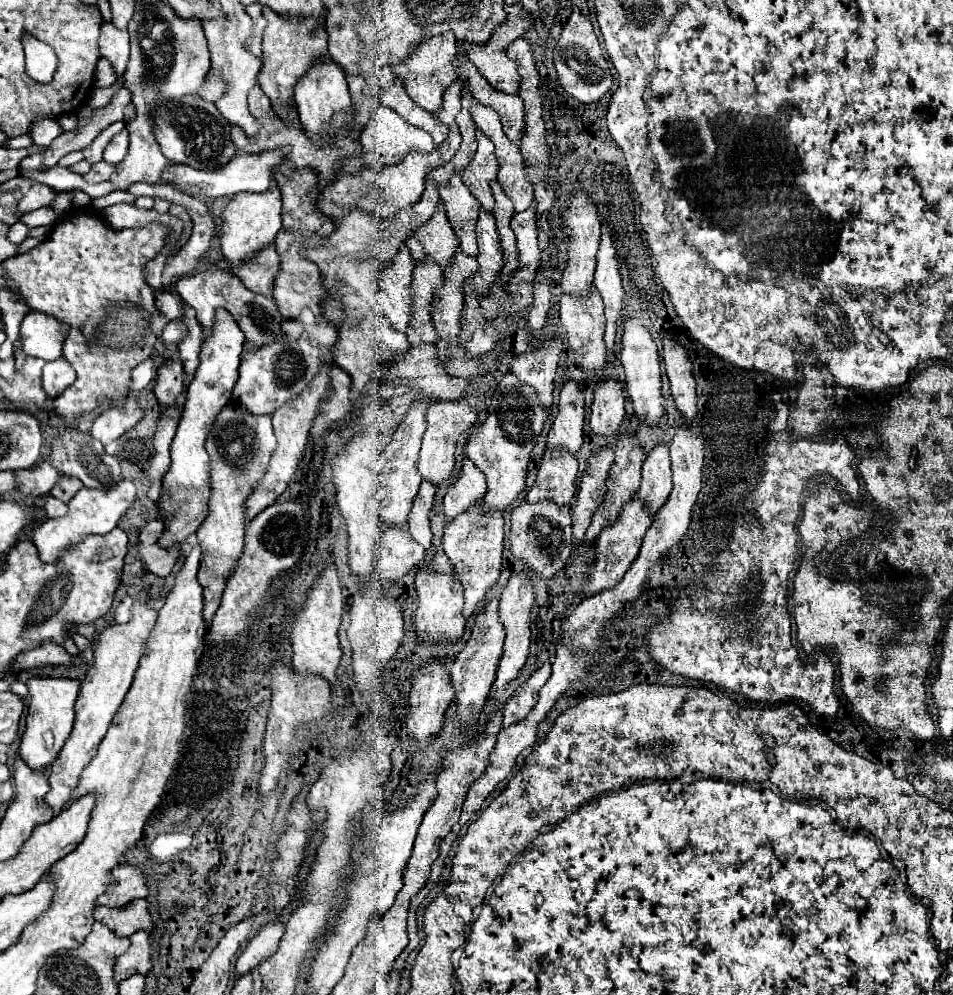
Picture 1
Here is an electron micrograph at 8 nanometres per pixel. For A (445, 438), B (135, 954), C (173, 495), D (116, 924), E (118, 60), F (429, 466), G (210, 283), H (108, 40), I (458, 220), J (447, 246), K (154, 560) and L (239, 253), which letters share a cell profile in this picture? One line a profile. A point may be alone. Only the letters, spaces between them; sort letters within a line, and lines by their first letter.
A F
B
C
D
E H
G
I
J
K
L

